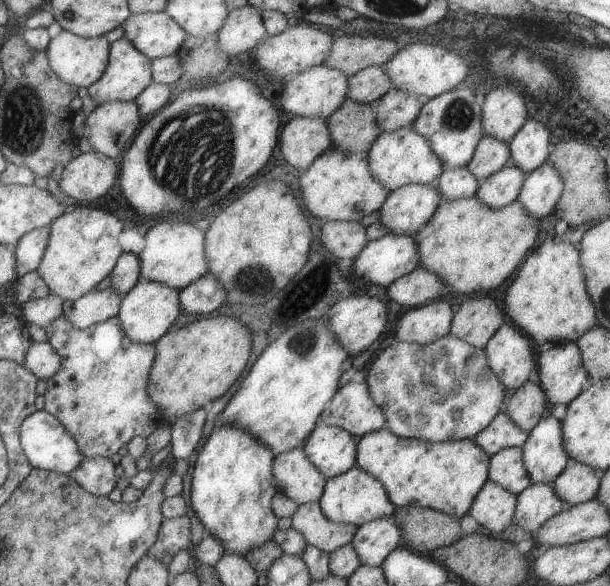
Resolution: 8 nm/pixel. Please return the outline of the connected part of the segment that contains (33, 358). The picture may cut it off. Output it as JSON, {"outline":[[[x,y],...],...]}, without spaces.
{"outline":[[[32,341],[27,349],[23,366],[29,369],[38,379],[47,380],[60,366],[60,358],[55,349],[48,343]]]}

